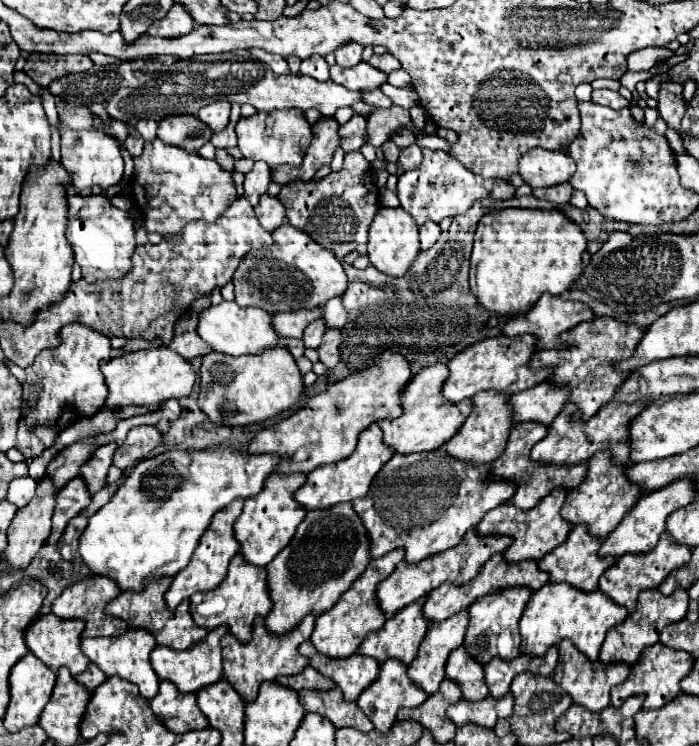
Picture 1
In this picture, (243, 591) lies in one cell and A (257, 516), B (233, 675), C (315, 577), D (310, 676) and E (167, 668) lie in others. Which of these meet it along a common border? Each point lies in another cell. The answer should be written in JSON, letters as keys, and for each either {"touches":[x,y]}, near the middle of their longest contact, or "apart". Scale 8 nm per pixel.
{"A":{"touches":[250,563]},"B":{"touches":[250,634]},"C":{"touches":[268,593]},"D":"apart","E":{"touches":[219,625]}}

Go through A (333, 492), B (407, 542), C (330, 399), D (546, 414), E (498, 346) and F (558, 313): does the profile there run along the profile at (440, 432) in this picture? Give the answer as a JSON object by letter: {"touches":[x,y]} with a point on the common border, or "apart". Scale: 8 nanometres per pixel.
{"A":{"touches":[382,438]},"B":{"touches":[416,452]},"C":{"touches":[399,402]},"D":"apart","E":{"touches":[441,387]},"F":"apart"}

